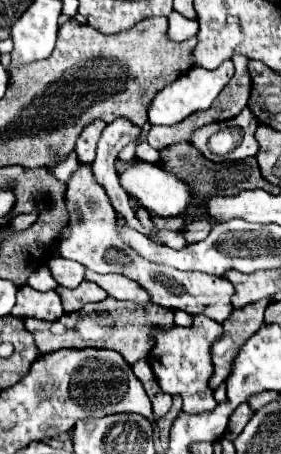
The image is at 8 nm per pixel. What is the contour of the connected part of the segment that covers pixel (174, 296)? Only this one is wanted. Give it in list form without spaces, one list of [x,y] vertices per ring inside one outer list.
[[[79,164],[75,176],[67,182],[67,210],[69,210],[69,224],[71,236],[59,244],[61,256],[85,264],[85,268],[97,274],[123,274],[143,286],[151,302],[169,308],[169,310],[183,310],[187,314],[203,314],[215,322],[227,320],[231,314],[231,296],[233,288],[231,282],[219,276],[211,276],[205,272],[183,272],[171,266],[159,266],[147,262],[139,256],[131,246],[123,242],[117,234],[117,216],[107,200],[107,194],[95,180],[91,180],[91,166]]]

